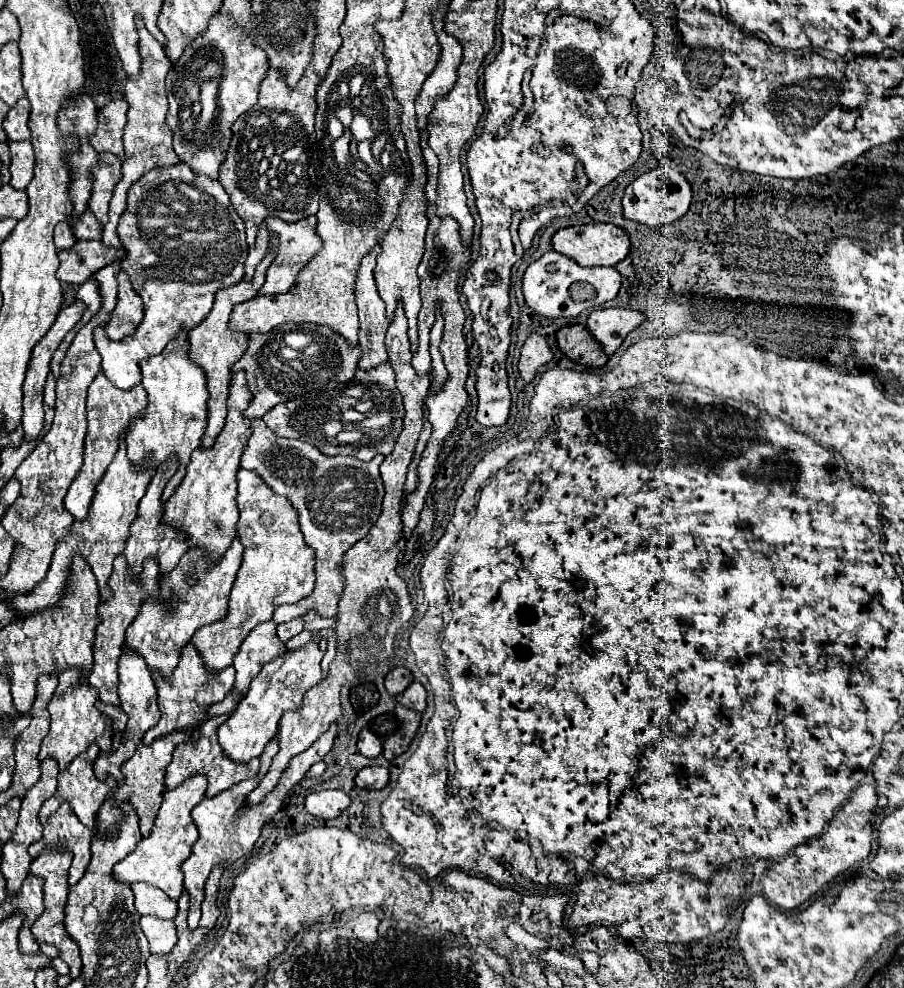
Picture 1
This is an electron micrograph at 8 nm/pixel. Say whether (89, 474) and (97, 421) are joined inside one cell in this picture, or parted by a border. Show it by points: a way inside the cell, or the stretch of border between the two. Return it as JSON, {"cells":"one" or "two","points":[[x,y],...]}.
{"cells":"one","points":[[89,448]]}

